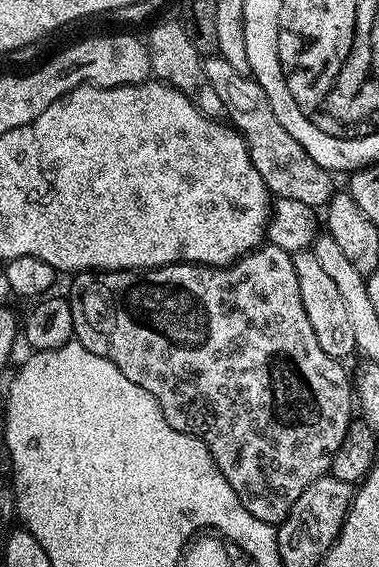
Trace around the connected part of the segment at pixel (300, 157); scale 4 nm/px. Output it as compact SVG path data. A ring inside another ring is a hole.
M220 57L206 58L205 72L207 81L211 81L215 93L219 93L219 101L223 101L228 122L245 138L251 165L259 169L259 177L263 177L270 196L278 199L291 197L291 201L303 201L303 205L308 207L324 208L335 194L334 176L320 167L303 149L303 145L299 145L299 141L295 141L295 137L279 125L275 109L271 109L271 101L267 101L267 93L263 93L252 74L238 73Z

